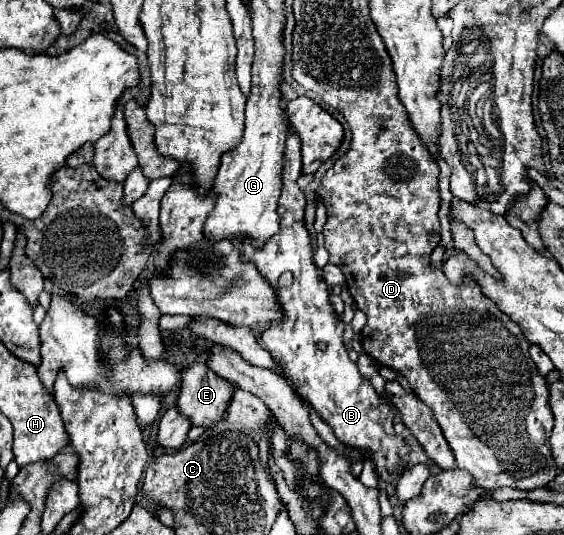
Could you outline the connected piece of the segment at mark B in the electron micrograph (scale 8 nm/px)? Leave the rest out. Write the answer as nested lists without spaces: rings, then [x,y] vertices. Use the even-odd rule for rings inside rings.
[[[288,128],[282,174],[284,186],[278,200],[280,234],[268,238],[260,248],[254,248],[250,238],[242,238],[240,242],[242,260],[252,262],[256,270],[270,282],[276,292],[278,306],[284,314],[280,322],[270,322],[270,326],[262,332],[260,342],[272,354],[272,360],[284,372],[290,386],[298,392],[298,396],[302,396],[302,400],[312,404],[318,416],[334,430],[336,438],[342,444],[362,448],[362,452],[370,450],[372,458],[376,460],[378,474],[384,480],[390,480],[390,470],[400,466],[396,456],[400,456],[402,466],[406,464],[408,446],[392,428],[394,414],[388,402],[376,394],[374,386],[364,376],[360,376],[342,342],[344,322],[334,312],[328,300],[330,288],[322,278],[322,270],[312,260],[310,234],[304,224],[306,198],[296,184],[300,172],[300,138],[292,128]],[[284,270],[290,270],[294,274],[294,284],[288,290],[278,286],[278,278]]]

